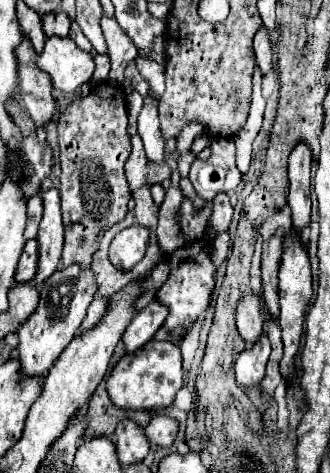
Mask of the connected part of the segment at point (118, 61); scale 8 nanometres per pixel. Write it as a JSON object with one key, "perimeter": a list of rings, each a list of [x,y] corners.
{"perimeter":[[[102,18],[102,32],[108,44],[108,58],[112,62],[108,82],[114,86],[120,86],[124,82],[124,68],[130,60],[138,56],[136,48],[132,48],[132,42],[124,36],[122,28],[116,24],[116,18]]]}

